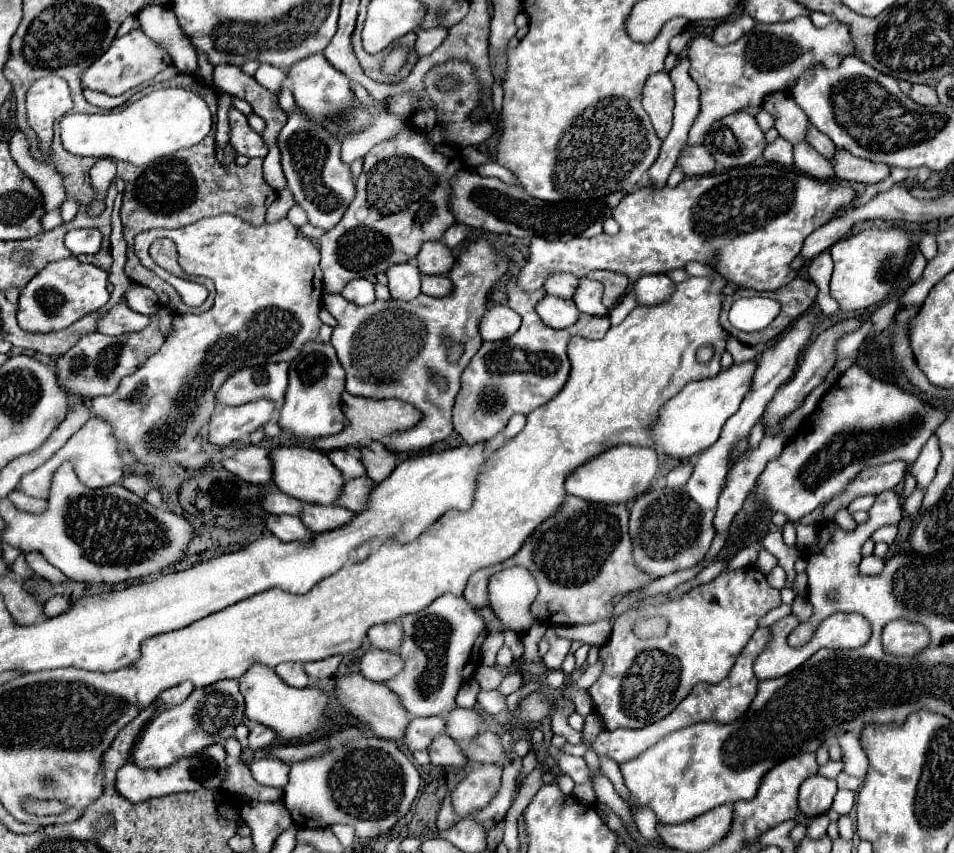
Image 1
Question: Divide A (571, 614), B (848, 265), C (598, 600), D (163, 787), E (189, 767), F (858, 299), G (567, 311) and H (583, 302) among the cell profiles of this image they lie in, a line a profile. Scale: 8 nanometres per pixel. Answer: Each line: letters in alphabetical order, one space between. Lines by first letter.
A C
B F
D E
G
H

